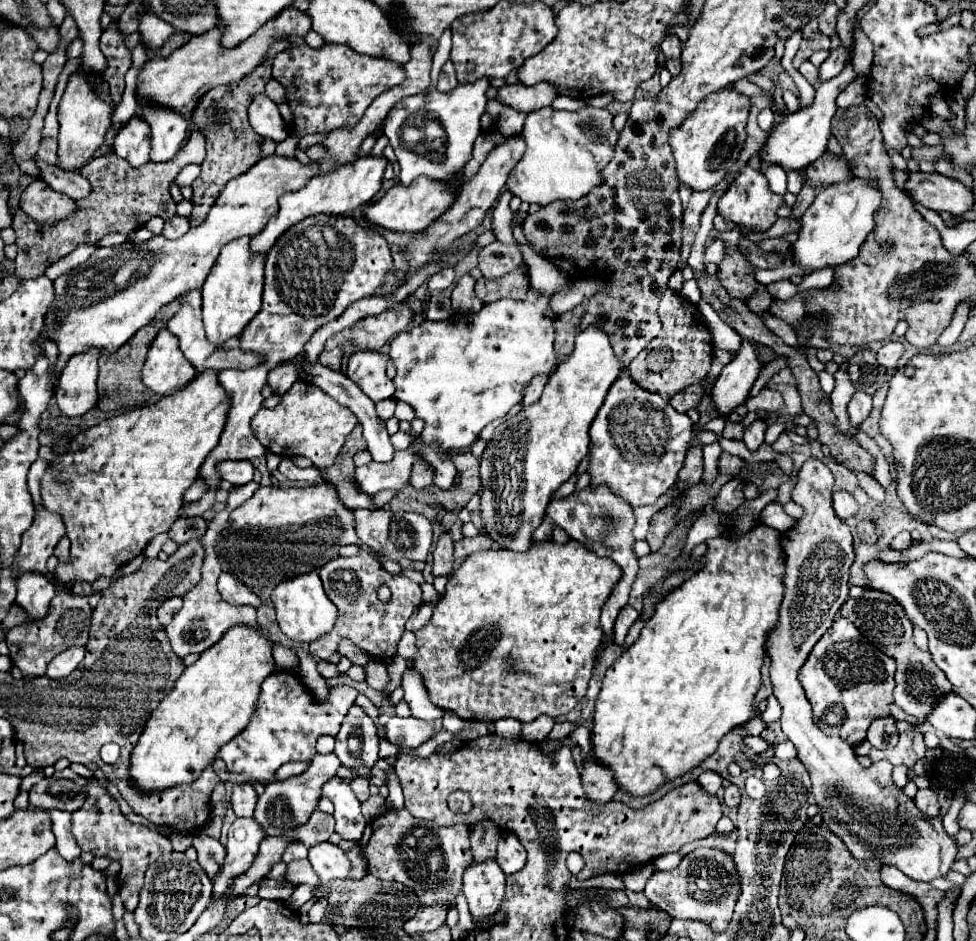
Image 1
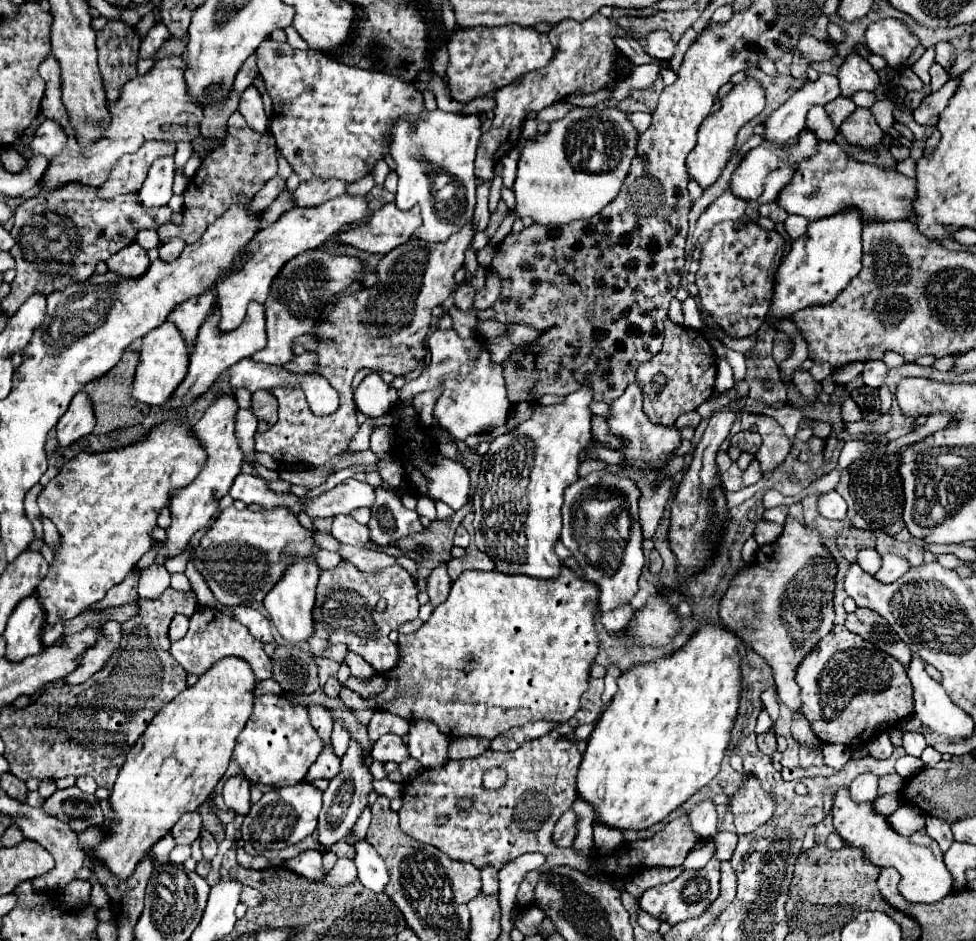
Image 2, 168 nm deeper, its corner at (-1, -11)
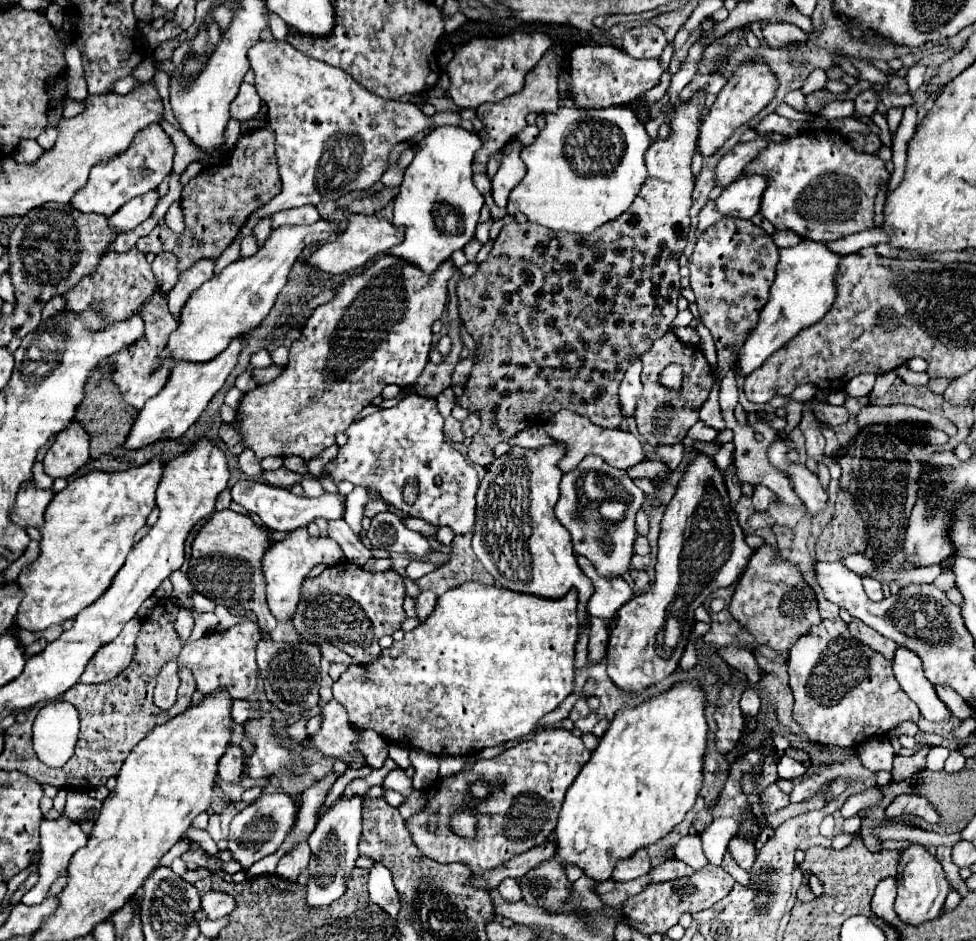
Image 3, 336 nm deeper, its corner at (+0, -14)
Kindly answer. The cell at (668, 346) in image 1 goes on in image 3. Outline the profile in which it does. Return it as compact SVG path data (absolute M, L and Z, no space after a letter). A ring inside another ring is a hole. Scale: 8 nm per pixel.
M669 330L659 340L655 340L653 346L643 354L641 384L643 384L643 394L637 400L635 422L637 422L639 434L643 436L643 442L651 446L673 446L677 442L683 442L689 428L699 420L699 408L707 400L713 386L713 370L707 364L699 346L687 346L679 342L679 338ZM671 362L681 364L685 374L683 386L677 392L671 392L657 382L659 372Z

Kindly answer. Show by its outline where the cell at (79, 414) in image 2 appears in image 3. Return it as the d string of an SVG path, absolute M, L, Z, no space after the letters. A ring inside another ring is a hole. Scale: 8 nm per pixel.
M69 424L67 430L59 432L53 446L49 448L43 466L45 474L55 478L73 476L89 460L89 436L79 424Z

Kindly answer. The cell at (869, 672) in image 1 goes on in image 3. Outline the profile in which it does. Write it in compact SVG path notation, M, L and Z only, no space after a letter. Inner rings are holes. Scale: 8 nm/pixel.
M841 618L821 620L789 652L795 720L813 742L841 748L855 748L871 736L883 736L901 722L917 722L919 708L901 690L891 664L891 660L855 640Z

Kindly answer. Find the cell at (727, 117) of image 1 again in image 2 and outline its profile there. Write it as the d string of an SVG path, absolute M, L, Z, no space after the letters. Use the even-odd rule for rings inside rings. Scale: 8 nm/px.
M746 79L744 83L734 85L734 89L724 99L718 99L712 105L708 117L700 125L698 145L690 151L690 155L686 159L686 169L688 169L690 179L694 179L702 189L708 189L712 183L716 183L716 179L722 175L726 163L732 157L732 151L736 147L736 135L738 135L740 127L744 123L748 123L750 119L758 117L762 113L762 109L764 109L764 91L754 79Z

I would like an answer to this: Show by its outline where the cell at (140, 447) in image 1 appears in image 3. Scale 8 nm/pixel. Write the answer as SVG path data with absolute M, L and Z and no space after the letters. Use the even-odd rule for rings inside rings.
M151 460L145 466L131 468L125 472L91 472L69 482L69 486L55 494L45 510L45 524L39 528L39 556L21 570L19 584L23 584L23 600L15 616L15 626L29 632L43 632L53 624L63 624L75 618L83 608L93 604L111 584L113 576L125 564L125 558L133 546L133 536L145 526L147 516L155 508L155 490L163 476L159 460Z

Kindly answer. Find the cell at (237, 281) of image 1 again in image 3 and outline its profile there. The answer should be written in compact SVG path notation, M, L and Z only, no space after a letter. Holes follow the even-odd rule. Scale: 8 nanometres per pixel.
M237 338L211 362L205 362L205 364L177 362L177 364L173 364L167 384L161 388L161 392L157 396L147 400L147 404L139 410L123 448L139 450L139 448L145 448L159 440L181 438L187 432L187 428L201 416L201 412L207 408L211 398L217 394L217 390L225 384L227 376L231 374L231 370L237 364L241 348L243 348L243 338Z

